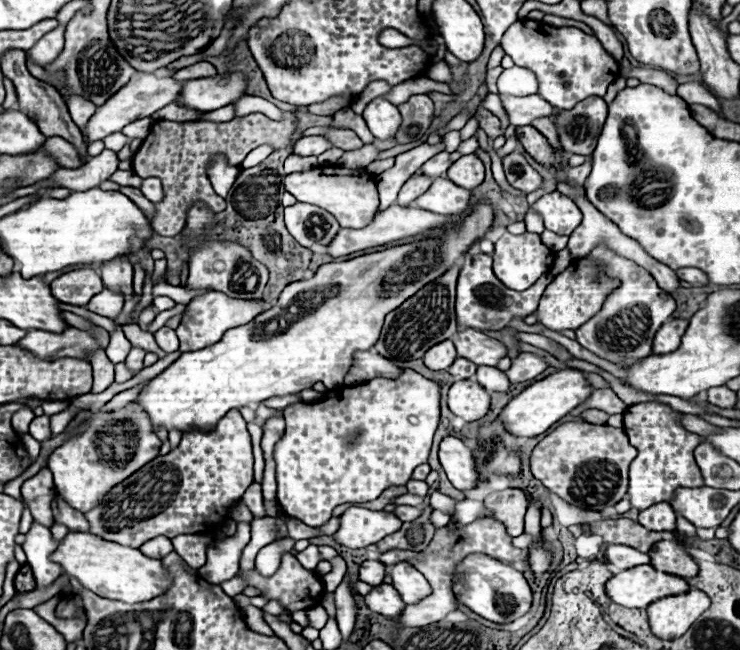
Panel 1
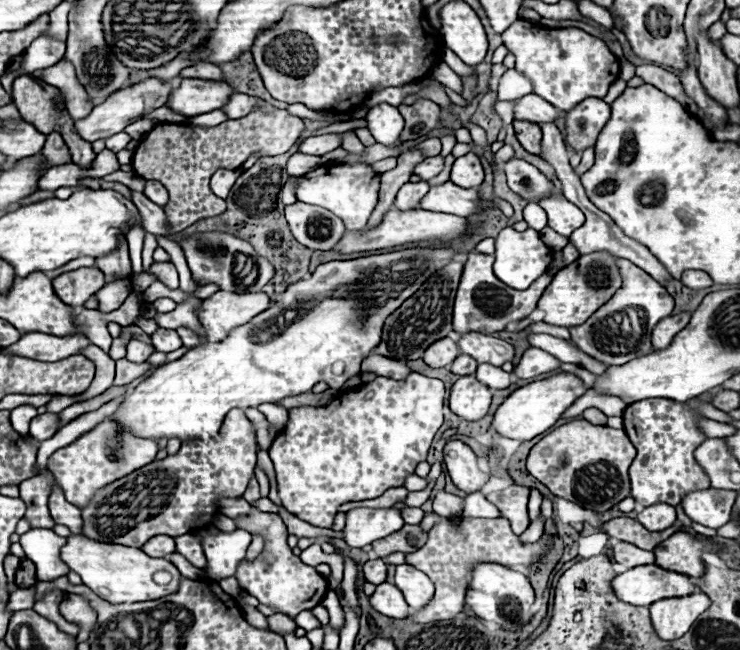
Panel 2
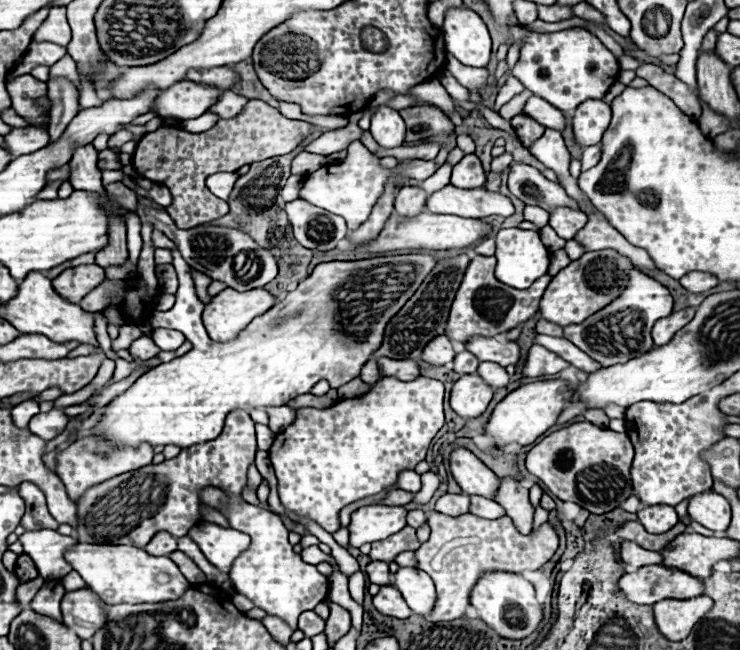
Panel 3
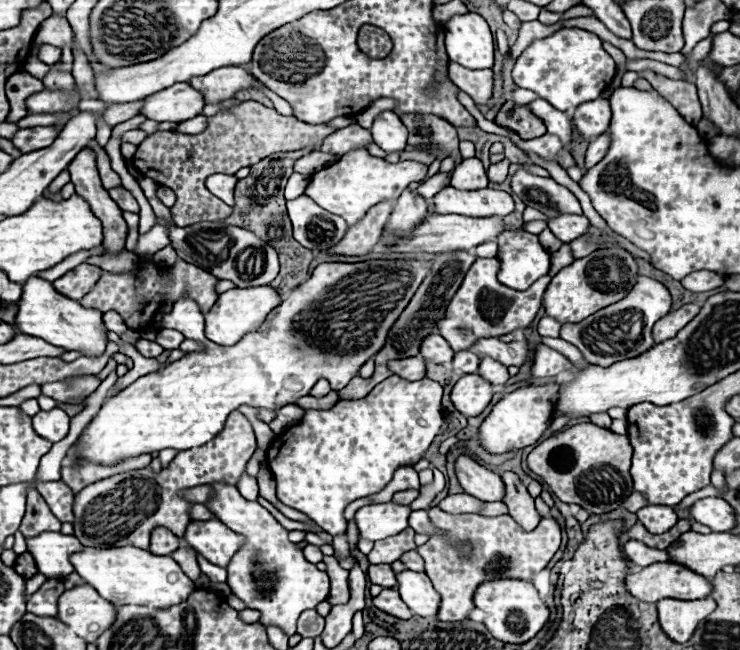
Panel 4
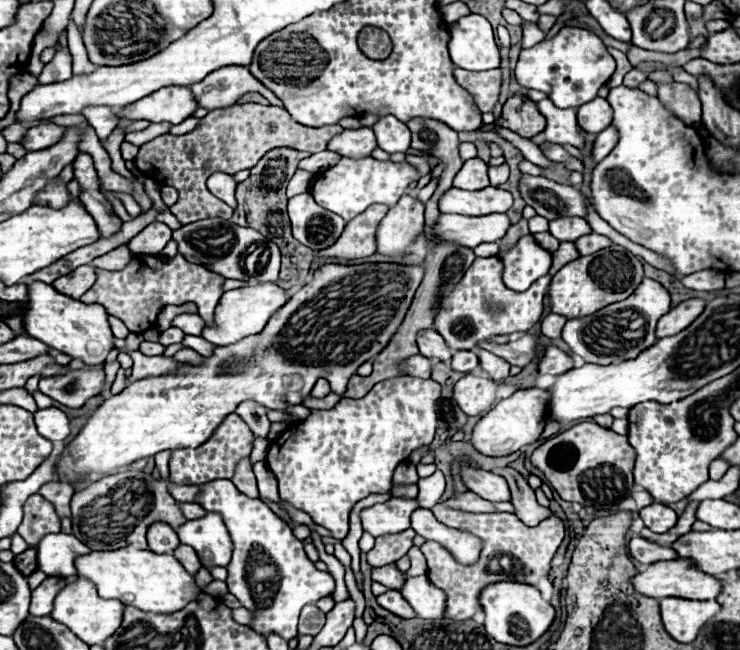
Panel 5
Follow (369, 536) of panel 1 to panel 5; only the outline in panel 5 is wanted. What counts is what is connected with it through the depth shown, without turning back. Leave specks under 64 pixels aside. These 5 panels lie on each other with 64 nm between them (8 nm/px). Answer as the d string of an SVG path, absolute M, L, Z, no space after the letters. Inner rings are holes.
M390 498L384 504L374 504L370 508L364 508L360 512L362 528L370 536L386 536L386 534L398 534L408 530L410 514L418 508L416 500L402 500L402 498Z

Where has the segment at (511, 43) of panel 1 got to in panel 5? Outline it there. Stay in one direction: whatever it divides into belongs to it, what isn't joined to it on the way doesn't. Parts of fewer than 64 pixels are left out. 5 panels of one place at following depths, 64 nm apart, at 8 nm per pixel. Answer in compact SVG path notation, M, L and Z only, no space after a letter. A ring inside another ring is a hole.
M564 26L554 38L522 50L514 76L520 86L544 92L558 108L578 108L598 96L598 90L610 80L614 70L616 62L596 34L584 28Z

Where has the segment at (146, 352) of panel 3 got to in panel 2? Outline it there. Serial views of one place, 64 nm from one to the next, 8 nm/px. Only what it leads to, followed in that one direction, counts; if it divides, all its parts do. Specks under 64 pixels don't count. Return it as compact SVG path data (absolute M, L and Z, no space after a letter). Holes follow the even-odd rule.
M130 340L130 342L128 342L126 360L140 364L140 362L146 362L146 358L148 358L152 352L154 352L152 346L148 346L148 344L144 344L144 342L138 342L138 340Z

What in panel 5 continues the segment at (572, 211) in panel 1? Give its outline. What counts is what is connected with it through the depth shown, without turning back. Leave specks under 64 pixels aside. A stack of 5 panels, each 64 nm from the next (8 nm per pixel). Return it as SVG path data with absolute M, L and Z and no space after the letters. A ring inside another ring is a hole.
M556 218L550 222L550 234L560 242L576 242L590 232L592 228L584 218Z

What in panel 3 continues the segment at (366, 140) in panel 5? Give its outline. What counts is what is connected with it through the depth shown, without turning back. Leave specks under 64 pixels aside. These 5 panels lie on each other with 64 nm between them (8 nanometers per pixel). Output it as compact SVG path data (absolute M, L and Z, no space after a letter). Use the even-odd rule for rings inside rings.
M362 112L352 114L348 126L344 126L340 130L328 130L328 132L324 132L322 136L314 138L312 142L308 142L304 150L306 152L312 152L312 154L322 154L322 156L328 156L332 152L346 150L348 148L348 142L358 140L362 136L362 130L356 124L360 118L362 118Z

